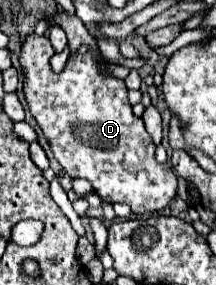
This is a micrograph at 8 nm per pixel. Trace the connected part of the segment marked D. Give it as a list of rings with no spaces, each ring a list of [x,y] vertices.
[[[28,33],[22,39],[22,75],[24,75],[24,97],[32,117],[36,119],[38,127],[42,129],[44,137],[50,143],[50,149],[62,169],[72,177],[88,179],[94,191],[106,203],[128,203],[134,215],[152,213],[168,207],[168,203],[176,197],[176,173],[170,165],[160,165],[154,159],[154,143],[148,135],[144,121],[132,113],[132,105],[128,101],[128,89],[122,79],[104,75],[98,65],[98,51],[86,53],[72,53],[60,73],[54,73],[50,67],[50,57],[54,55],[54,47],[48,37]]]

